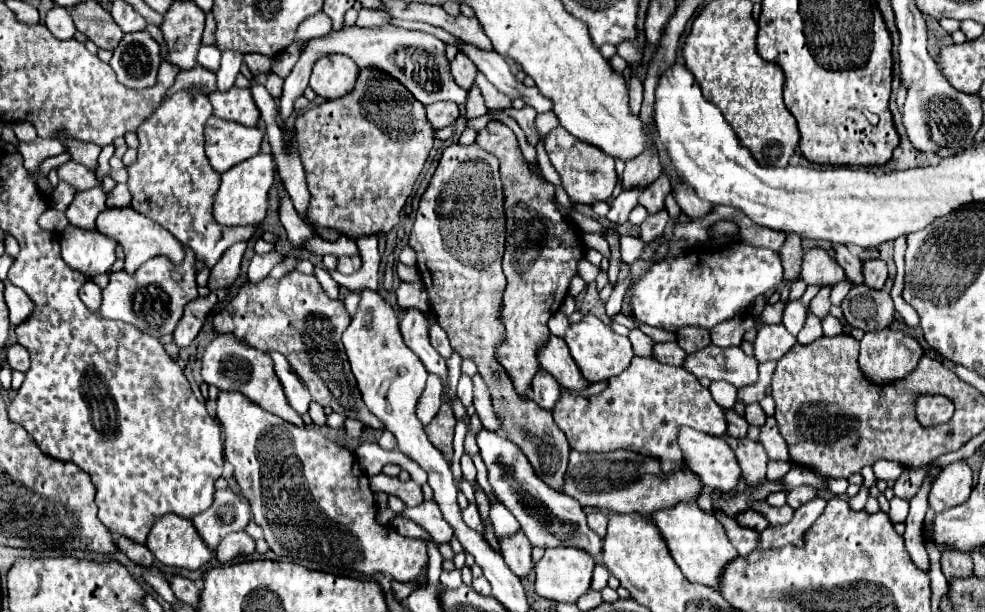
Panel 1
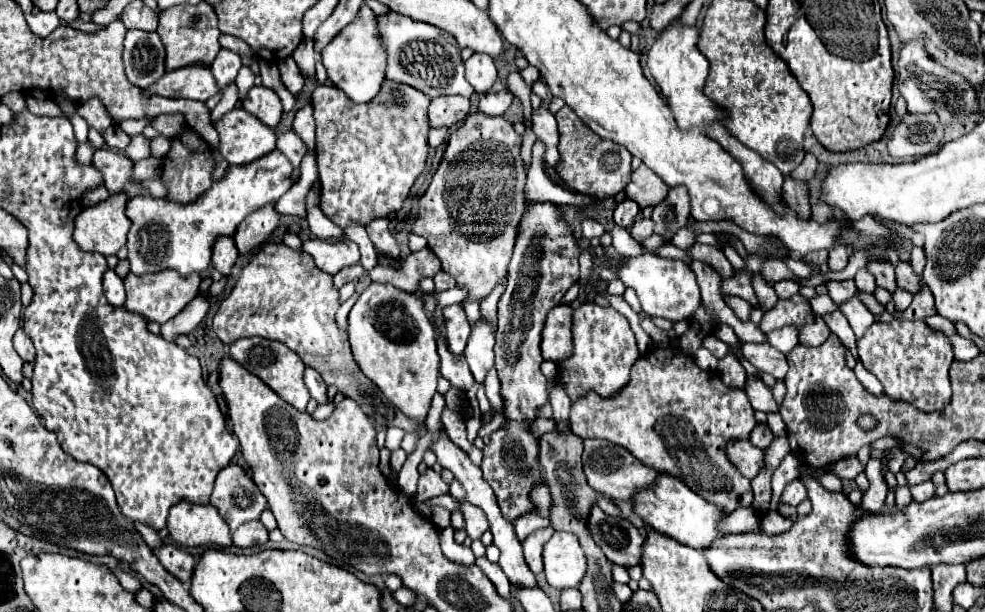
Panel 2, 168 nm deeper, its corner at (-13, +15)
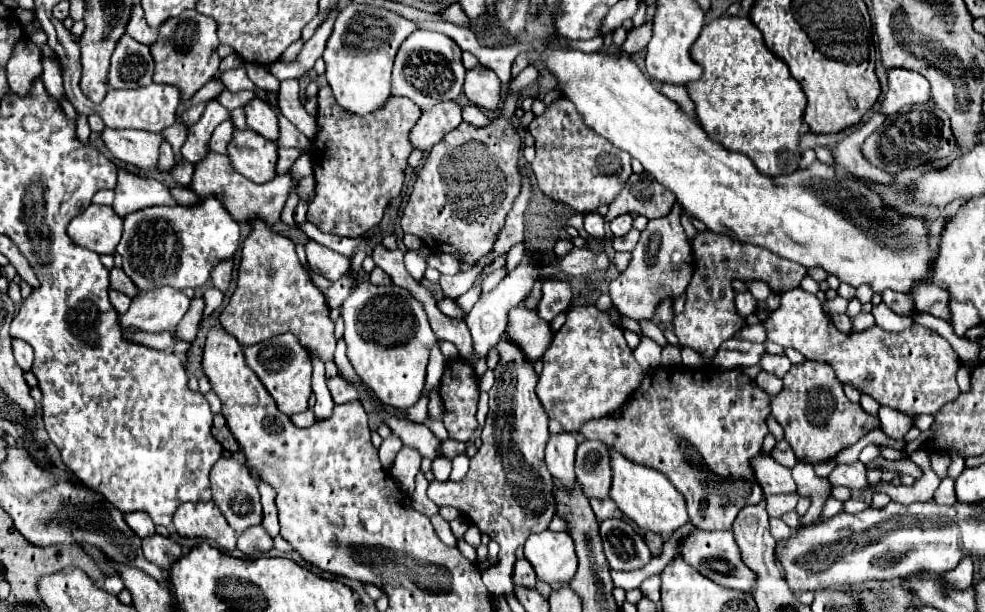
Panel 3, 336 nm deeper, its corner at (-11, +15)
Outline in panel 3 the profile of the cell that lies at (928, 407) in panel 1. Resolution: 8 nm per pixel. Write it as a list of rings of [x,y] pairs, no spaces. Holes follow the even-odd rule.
[[[797,287],[781,293],[781,305],[769,315],[765,327],[767,341],[797,349],[805,359],[831,363],[839,381],[843,377],[843,385],[851,383],[859,393],[871,395],[879,405],[909,417],[935,415],[945,403],[955,401],[961,393],[955,381],[961,359],[937,331],[917,323],[899,333],[889,333],[879,325],[861,333],[841,333],[831,317],[823,313],[819,299]]]

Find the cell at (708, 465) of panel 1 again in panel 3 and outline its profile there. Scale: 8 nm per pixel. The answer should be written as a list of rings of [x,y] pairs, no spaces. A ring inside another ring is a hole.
[[[759,455],[753,459],[753,469],[757,475],[759,485],[763,487],[765,495],[783,495],[783,493],[797,493],[795,481],[791,477],[791,469],[779,465],[771,457]]]

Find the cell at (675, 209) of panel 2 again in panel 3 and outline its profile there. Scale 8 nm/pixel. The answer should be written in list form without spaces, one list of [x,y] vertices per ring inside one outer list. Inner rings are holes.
[[[675,205],[667,217],[651,219],[641,233],[629,267],[609,283],[609,297],[619,313],[633,321],[657,321],[655,309],[665,299],[679,299],[693,275],[693,253],[687,235],[679,223],[681,205]]]

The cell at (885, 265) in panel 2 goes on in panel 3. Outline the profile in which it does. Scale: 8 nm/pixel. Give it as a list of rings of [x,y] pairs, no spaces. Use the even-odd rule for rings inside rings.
[[[887,289],[887,293],[883,293],[881,297],[883,297],[883,303],[885,303],[893,313],[905,315],[905,317],[911,317],[911,319],[915,317],[917,309],[915,309],[915,305],[913,305],[913,297],[905,295],[905,293],[895,293],[895,291],[889,291],[889,289]]]

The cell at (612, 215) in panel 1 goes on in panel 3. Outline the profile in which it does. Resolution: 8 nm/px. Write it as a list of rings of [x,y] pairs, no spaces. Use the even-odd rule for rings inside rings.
[[[619,215],[615,221],[611,221],[611,231],[615,237],[623,237],[629,229],[631,229],[631,223],[633,223],[633,217],[631,215]]]

